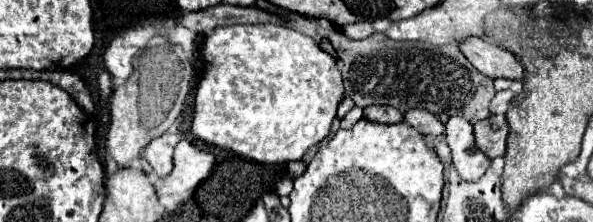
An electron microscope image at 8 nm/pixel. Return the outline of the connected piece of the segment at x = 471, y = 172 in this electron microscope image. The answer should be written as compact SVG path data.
M450 117L446 123L446 141L460 177L466 181L478 181L490 167L490 159L476 147L474 127L464 117Z

